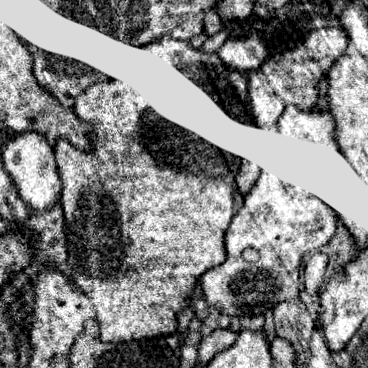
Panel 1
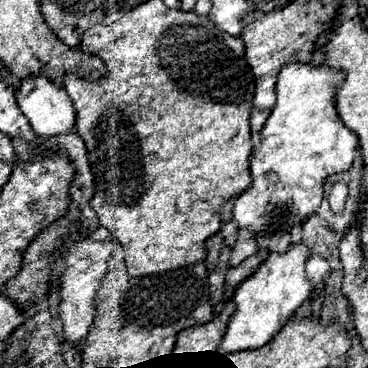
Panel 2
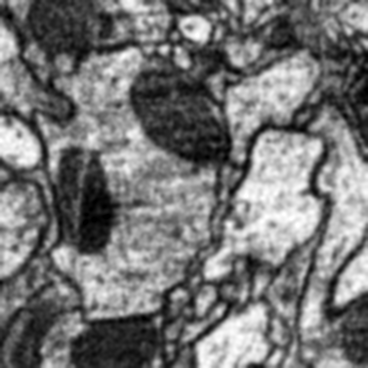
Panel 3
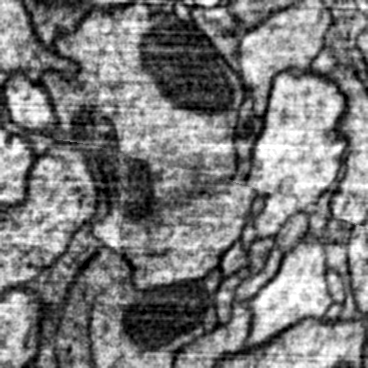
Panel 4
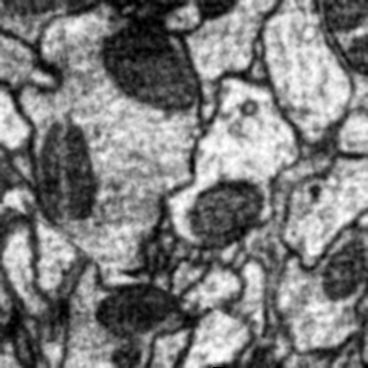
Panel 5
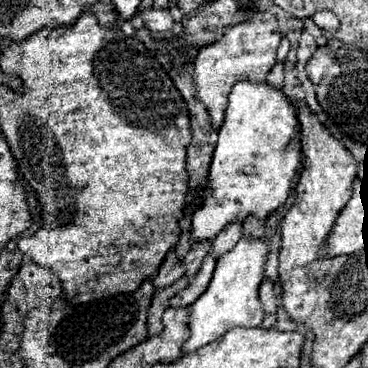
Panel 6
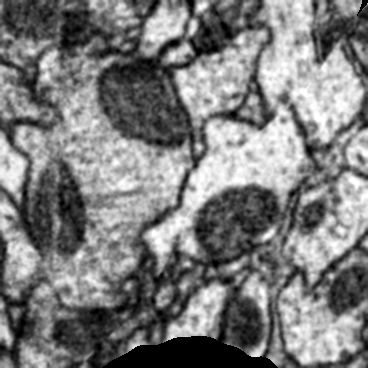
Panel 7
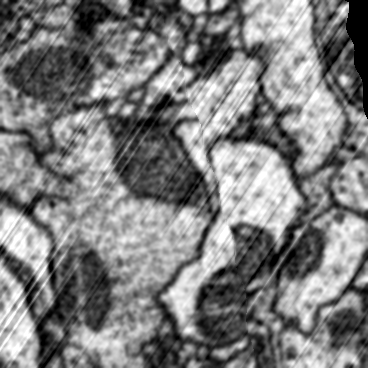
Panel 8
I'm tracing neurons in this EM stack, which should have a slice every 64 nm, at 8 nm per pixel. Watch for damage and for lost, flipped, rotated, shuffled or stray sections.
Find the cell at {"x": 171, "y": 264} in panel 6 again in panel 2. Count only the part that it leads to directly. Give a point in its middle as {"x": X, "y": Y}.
{"x": 216, "y": 243}

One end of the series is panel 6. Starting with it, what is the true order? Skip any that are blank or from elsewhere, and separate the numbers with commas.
6, 4, 3, 2, 1, 5, 7, 8

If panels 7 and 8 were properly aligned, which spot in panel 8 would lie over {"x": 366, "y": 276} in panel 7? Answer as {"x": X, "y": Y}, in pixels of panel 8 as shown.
{"x": 366, "y": 306}

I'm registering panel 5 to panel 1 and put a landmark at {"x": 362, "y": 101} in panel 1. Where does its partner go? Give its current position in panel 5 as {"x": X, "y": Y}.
{"x": 302, "y": 57}

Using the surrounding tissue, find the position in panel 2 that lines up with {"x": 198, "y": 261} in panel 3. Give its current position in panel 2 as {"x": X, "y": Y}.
{"x": 237, "y": 199}

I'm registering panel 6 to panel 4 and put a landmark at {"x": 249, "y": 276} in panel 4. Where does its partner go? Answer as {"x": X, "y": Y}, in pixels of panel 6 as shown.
{"x": 176, "y": 294}

